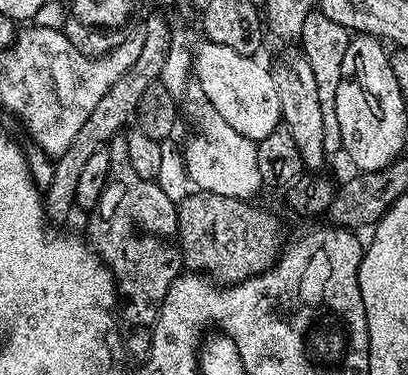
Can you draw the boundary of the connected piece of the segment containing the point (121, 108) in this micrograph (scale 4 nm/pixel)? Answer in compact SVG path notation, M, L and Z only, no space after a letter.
M159 16L149 17L147 25L142 25L141 30L145 34L141 55L135 59L133 66L129 66L129 70L125 70L125 74L121 74L121 78L117 78L117 82L113 82L113 86L109 86L109 91L101 98L101 102L97 102L93 114L89 114L89 119L81 125L81 131L73 137L69 150L65 150L65 154L61 154L55 160L53 182L49 182L43 196L43 207L47 210L48 221L59 222L55 220L63 220L71 211L76 211L77 182L81 178L88 158L96 150L107 148L110 140L120 135L128 127L127 123L130 125L134 121L137 102L141 102L141 94L158 81L161 66L165 66L173 32L172 29L167 29L166 22Z

